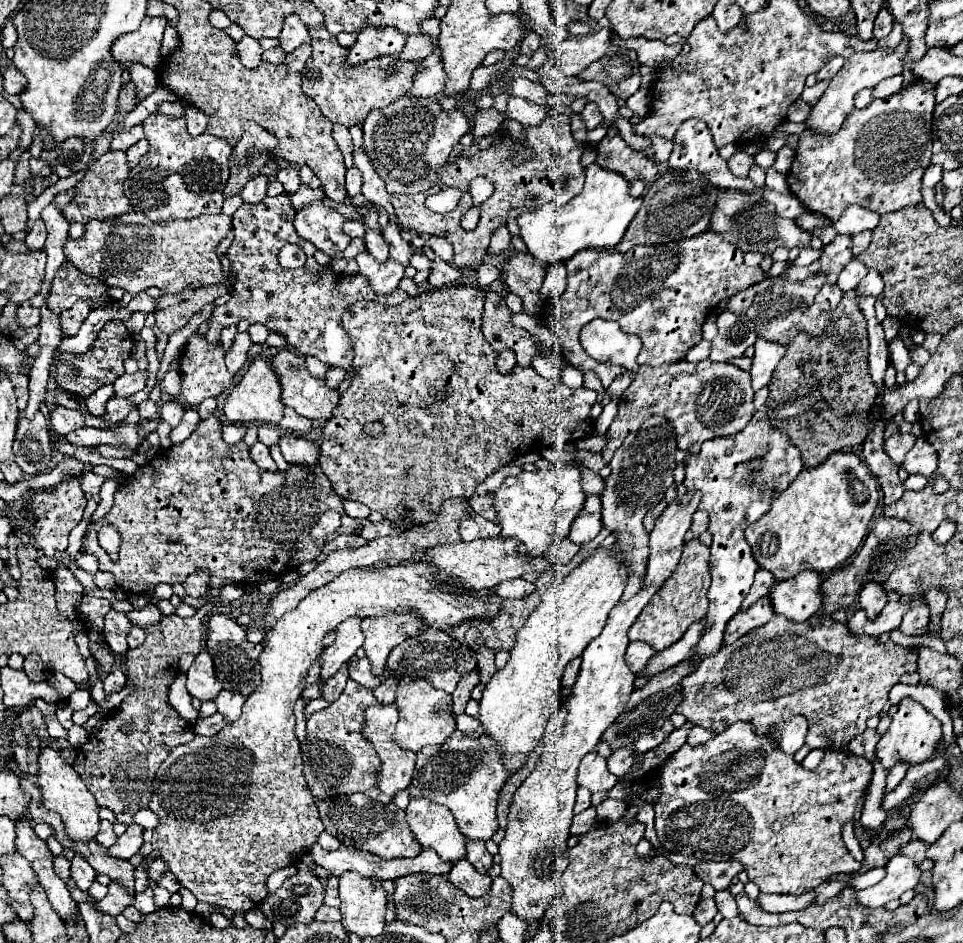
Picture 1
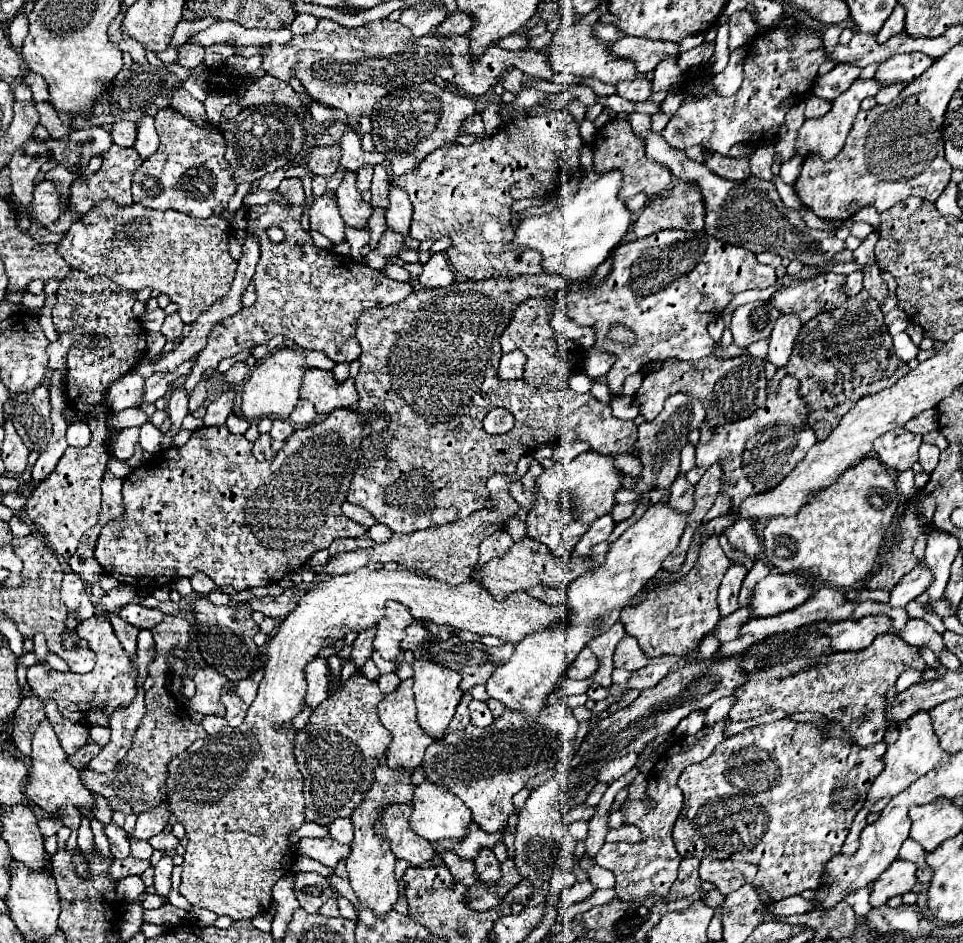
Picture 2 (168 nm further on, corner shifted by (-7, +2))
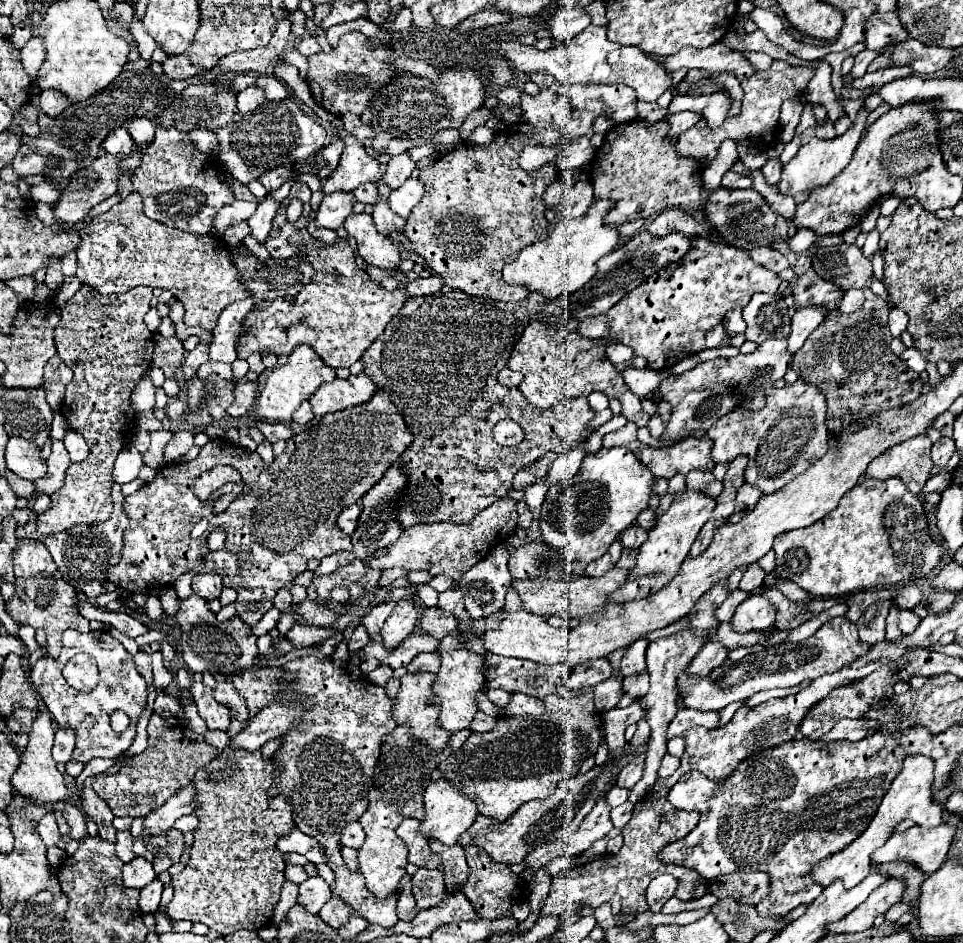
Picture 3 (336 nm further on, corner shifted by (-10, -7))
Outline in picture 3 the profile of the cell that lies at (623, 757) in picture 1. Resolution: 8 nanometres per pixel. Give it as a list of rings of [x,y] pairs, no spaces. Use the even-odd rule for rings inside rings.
[[[624,802],[624,804],[616,806],[616,808],[610,812],[612,824],[614,824],[616,828],[624,828],[624,824],[626,824],[626,822],[630,820],[630,816],[632,816],[632,808],[634,808],[632,802]]]

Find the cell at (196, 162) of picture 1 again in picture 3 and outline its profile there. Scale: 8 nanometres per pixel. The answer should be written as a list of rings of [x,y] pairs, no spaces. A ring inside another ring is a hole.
[[[156,126],[156,138],[144,150],[142,164],[132,174],[132,184],[134,192],[142,196],[142,210],[148,218],[184,232],[208,234],[218,210],[234,202],[234,190],[222,176],[224,170],[220,168],[218,158],[196,150],[188,132]]]

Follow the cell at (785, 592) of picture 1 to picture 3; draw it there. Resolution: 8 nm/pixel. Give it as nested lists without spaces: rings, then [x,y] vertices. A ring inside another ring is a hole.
[[[754,594],[736,608],[732,628],[736,632],[768,630],[776,622],[776,606],[764,594]]]

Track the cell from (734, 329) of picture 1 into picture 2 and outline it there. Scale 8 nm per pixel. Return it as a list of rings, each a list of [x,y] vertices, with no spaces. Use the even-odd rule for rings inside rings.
[[[753,301],[737,307],[731,323],[735,345],[745,349],[759,339],[769,339],[773,323],[779,319],[779,315],[781,313],[767,301]]]

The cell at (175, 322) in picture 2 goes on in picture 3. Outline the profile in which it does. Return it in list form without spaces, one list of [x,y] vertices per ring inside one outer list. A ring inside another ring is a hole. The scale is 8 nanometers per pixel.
[[[160,336],[160,338],[156,340],[152,362],[154,362],[156,366],[160,366],[166,376],[176,378],[176,372],[178,372],[182,360],[184,360],[182,340],[178,340],[176,336],[172,336],[172,338],[162,338],[162,336]]]

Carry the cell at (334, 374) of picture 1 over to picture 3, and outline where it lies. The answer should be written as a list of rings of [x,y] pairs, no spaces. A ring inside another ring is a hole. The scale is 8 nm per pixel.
[[[306,344],[296,346],[294,352],[288,356],[288,360],[290,360],[290,362],[286,362],[284,366],[270,370],[264,388],[260,390],[260,396],[256,398],[256,410],[254,410],[254,412],[256,412],[256,416],[258,416],[260,420],[264,420],[264,422],[290,424],[294,410],[296,410],[304,400],[308,400],[322,382],[332,382],[332,380],[336,378],[334,368],[330,368],[330,366],[328,366],[310,346],[306,346]]]

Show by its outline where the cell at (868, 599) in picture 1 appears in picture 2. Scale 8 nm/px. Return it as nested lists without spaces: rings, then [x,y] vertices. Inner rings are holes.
[[[917,565],[911,573],[907,573],[901,583],[891,591],[889,605],[891,607],[905,607],[909,601],[917,599],[921,593],[925,593],[925,587],[933,583],[933,573],[925,565]]]

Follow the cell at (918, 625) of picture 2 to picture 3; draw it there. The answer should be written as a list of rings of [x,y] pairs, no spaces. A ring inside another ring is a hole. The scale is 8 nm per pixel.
[[[890,610],[886,618],[886,642],[896,642],[902,636],[910,636],[918,624],[920,618],[912,610]]]

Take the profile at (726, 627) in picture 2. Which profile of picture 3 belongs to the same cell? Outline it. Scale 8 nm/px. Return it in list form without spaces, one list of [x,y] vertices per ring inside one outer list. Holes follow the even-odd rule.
[[[712,640],[712,642],[708,642],[708,644],[700,650],[700,654],[696,656],[696,660],[692,660],[692,664],[688,666],[688,672],[706,676],[712,668],[720,666],[726,656],[728,656],[728,650],[726,650],[718,640]]]

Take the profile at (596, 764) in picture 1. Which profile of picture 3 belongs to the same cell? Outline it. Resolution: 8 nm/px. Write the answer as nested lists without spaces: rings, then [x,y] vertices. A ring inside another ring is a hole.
[[[638,756],[636,760],[628,762],[628,764],[620,770],[620,774],[618,774],[618,778],[616,778],[616,786],[630,790],[630,788],[642,778],[642,772],[644,772],[644,756]]]

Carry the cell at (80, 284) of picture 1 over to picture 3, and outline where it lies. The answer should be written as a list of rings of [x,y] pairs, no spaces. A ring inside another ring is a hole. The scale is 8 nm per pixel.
[[[82,284],[62,308],[62,320],[56,326],[54,340],[58,356],[74,370],[74,378],[66,386],[62,414],[70,422],[72,430],[86,438],[90,456],[66,470],[64,486],[50,494],[50,508],[40,512],[36,518],[38,532],[64,532],[76,524],[94,524],[110,518],[112,466],[118,452],[130,444],[136,430],[130,394],[152,364],[154,340],[142,320],[150,310],[150,300],[152,290],[148,286],[134,288],[126,294],[118,294],[116,298],[116,294],[104,296],[88,284]]]

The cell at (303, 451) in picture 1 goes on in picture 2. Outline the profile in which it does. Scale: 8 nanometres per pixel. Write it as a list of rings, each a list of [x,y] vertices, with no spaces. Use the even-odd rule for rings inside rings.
[[[275,419],[275,421],[273,421],[273,427],[271,427],[269,433],[271,433],[273,439],[281,439],[281,441],[285,441],[293,431],[295,431],[295,427],[293,427],[289,421]]]

